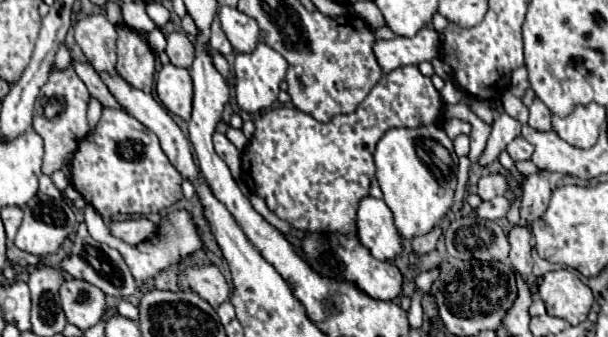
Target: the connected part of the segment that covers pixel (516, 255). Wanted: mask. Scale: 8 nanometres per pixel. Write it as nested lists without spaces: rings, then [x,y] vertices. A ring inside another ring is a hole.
[[[515,224],[509,230],[509,244],[511,244],[511,254],[509,254],[509,262],[517,268],[517,272],[521,272],[521,276],[525,276],[525,280],[531,280],[531,234],[525,226]]]

